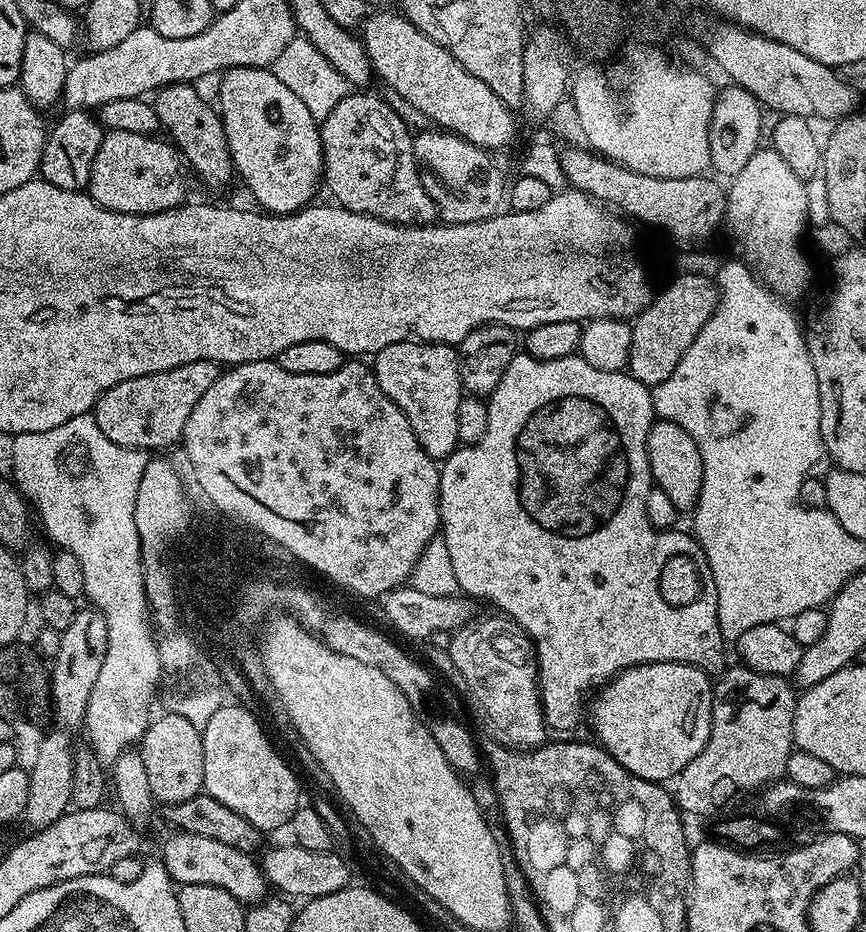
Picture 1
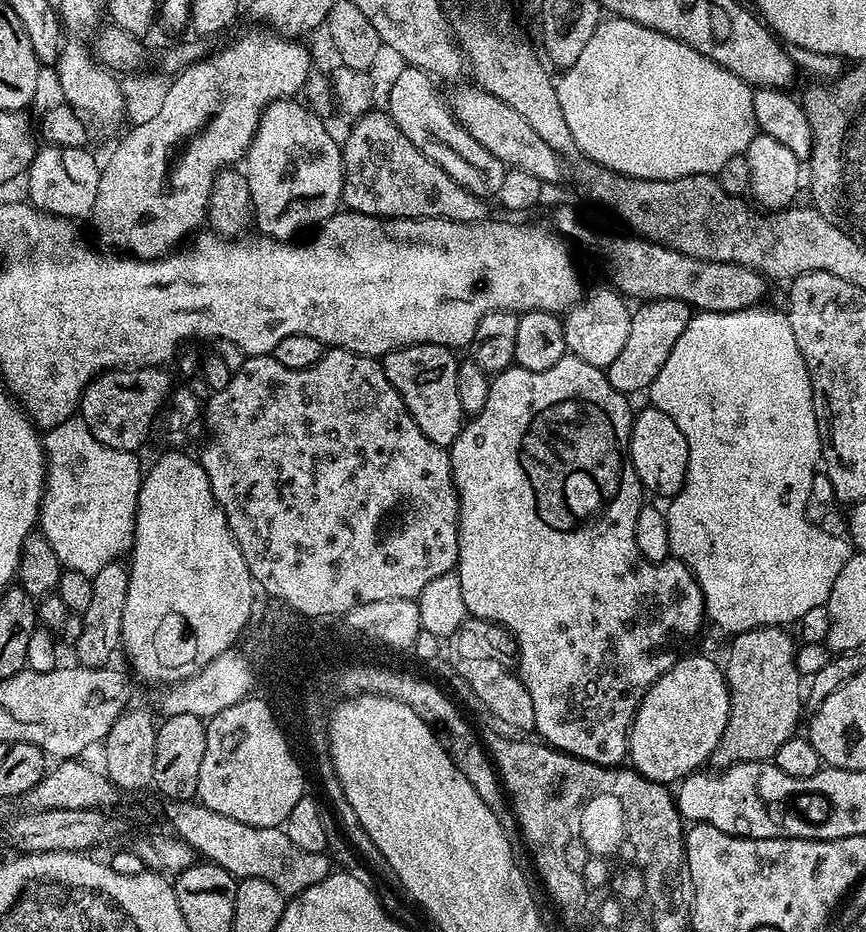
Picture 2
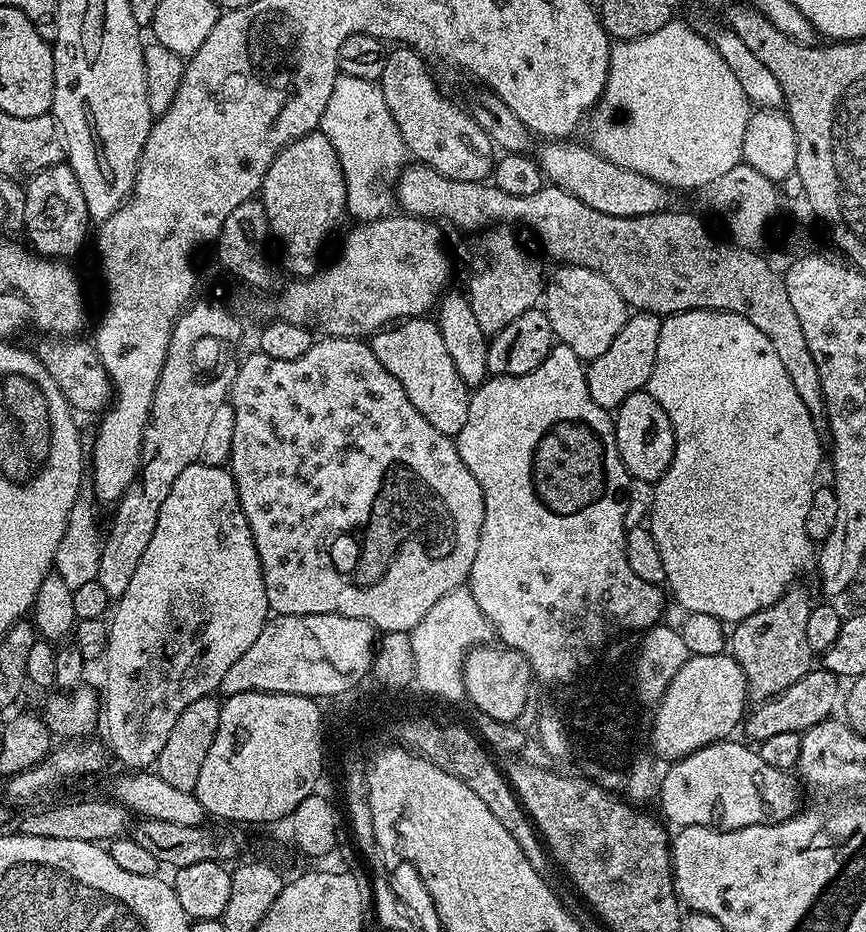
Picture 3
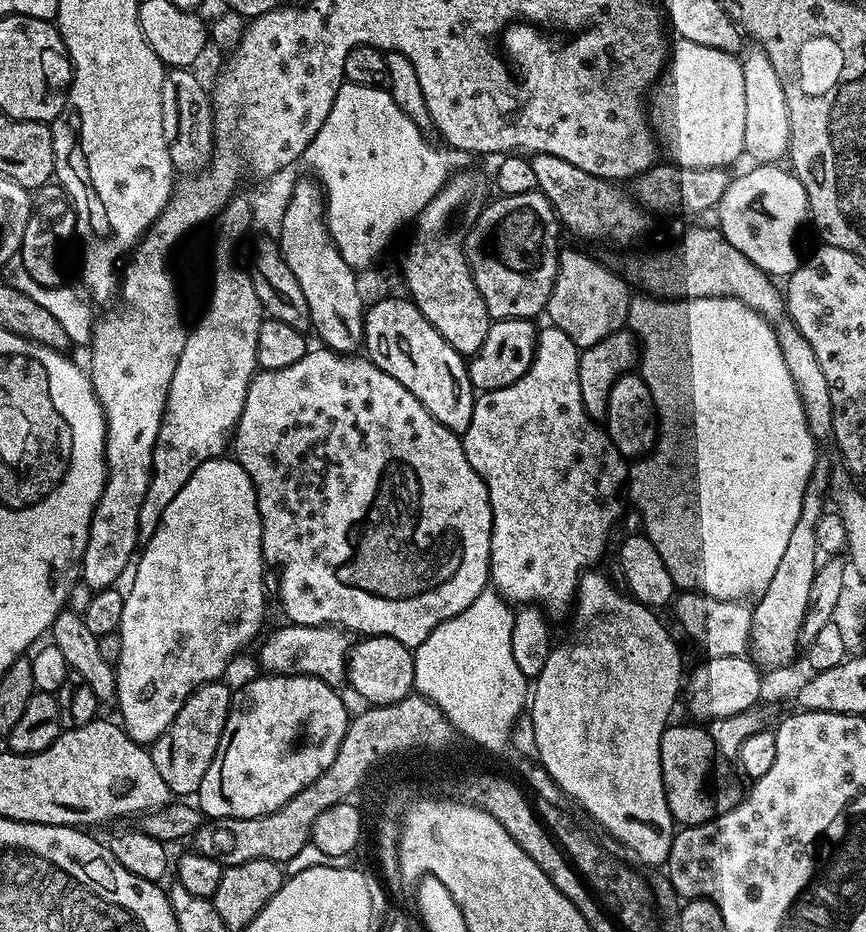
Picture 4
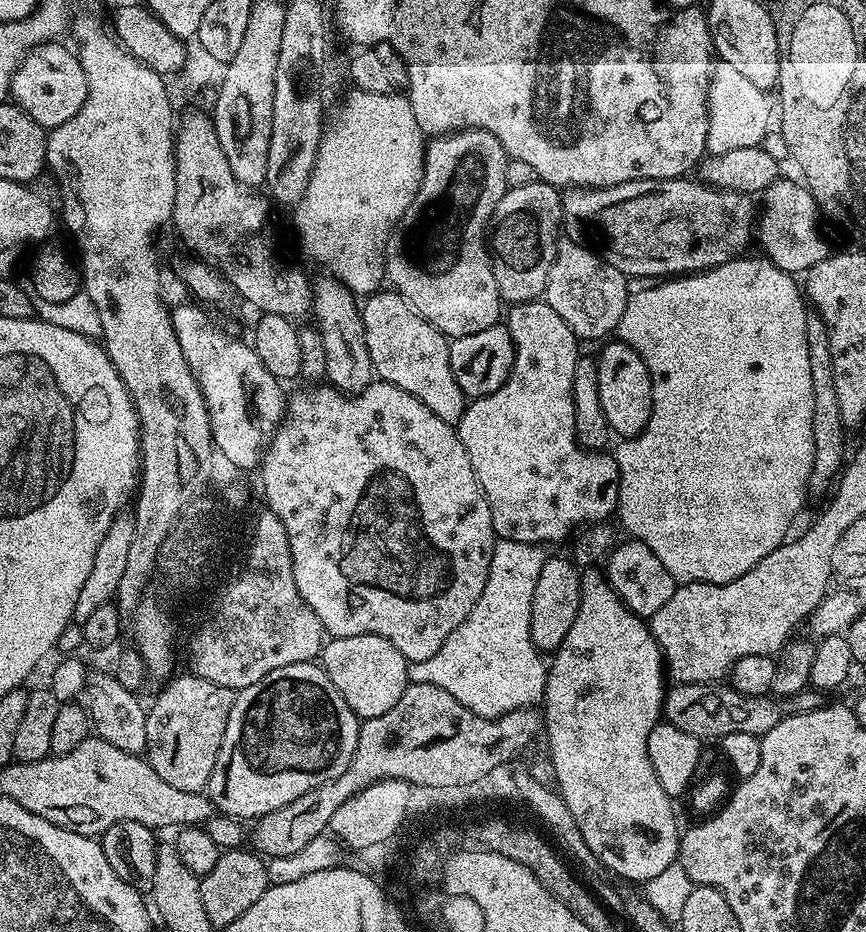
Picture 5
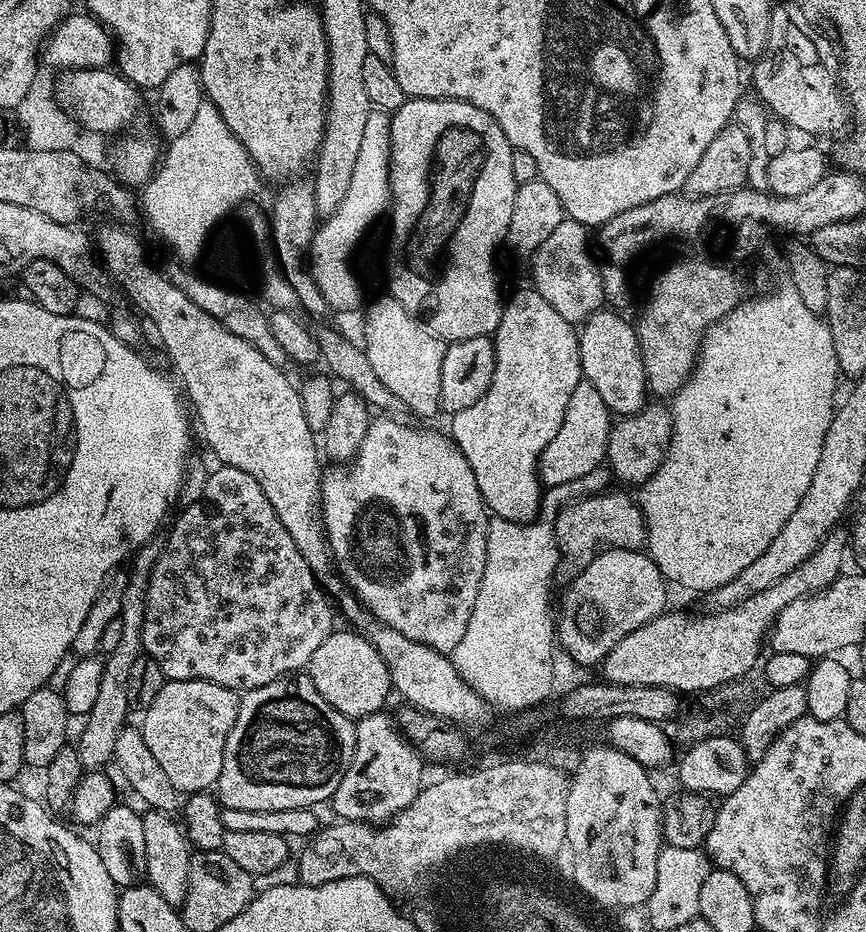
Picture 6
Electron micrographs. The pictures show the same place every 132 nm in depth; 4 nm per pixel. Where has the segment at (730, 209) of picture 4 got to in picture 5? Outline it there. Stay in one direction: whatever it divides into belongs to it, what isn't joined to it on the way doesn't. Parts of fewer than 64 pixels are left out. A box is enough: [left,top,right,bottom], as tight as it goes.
[758,178,830,274]

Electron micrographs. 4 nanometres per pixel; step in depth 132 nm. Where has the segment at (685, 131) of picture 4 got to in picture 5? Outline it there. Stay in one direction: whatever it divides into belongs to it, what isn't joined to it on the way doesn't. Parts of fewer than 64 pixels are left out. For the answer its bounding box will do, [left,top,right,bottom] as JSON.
[707,59,774,156]

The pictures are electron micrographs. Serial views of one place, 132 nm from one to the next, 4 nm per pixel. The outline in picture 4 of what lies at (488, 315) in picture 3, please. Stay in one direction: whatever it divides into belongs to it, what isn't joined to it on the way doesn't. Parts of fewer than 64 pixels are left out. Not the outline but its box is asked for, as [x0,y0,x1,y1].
[466,190,562,320]

